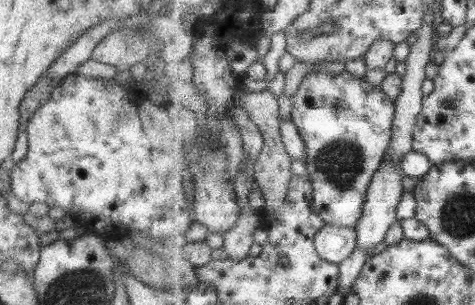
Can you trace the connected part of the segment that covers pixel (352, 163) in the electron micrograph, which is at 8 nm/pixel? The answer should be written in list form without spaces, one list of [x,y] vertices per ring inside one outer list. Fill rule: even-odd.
[[[324,71],[307,75],[296,94],[290,98],[293,104],[291,120],[295,123],[306,143],[306,162],[312,175],[314,209],[328,225],[355,227],[363,215],[367,190],[373,176],[386,158],[393,139],[395,126],[395,101],[381,87],[370,85],[366,78],[358,79],[347,71],[338,76]]]

